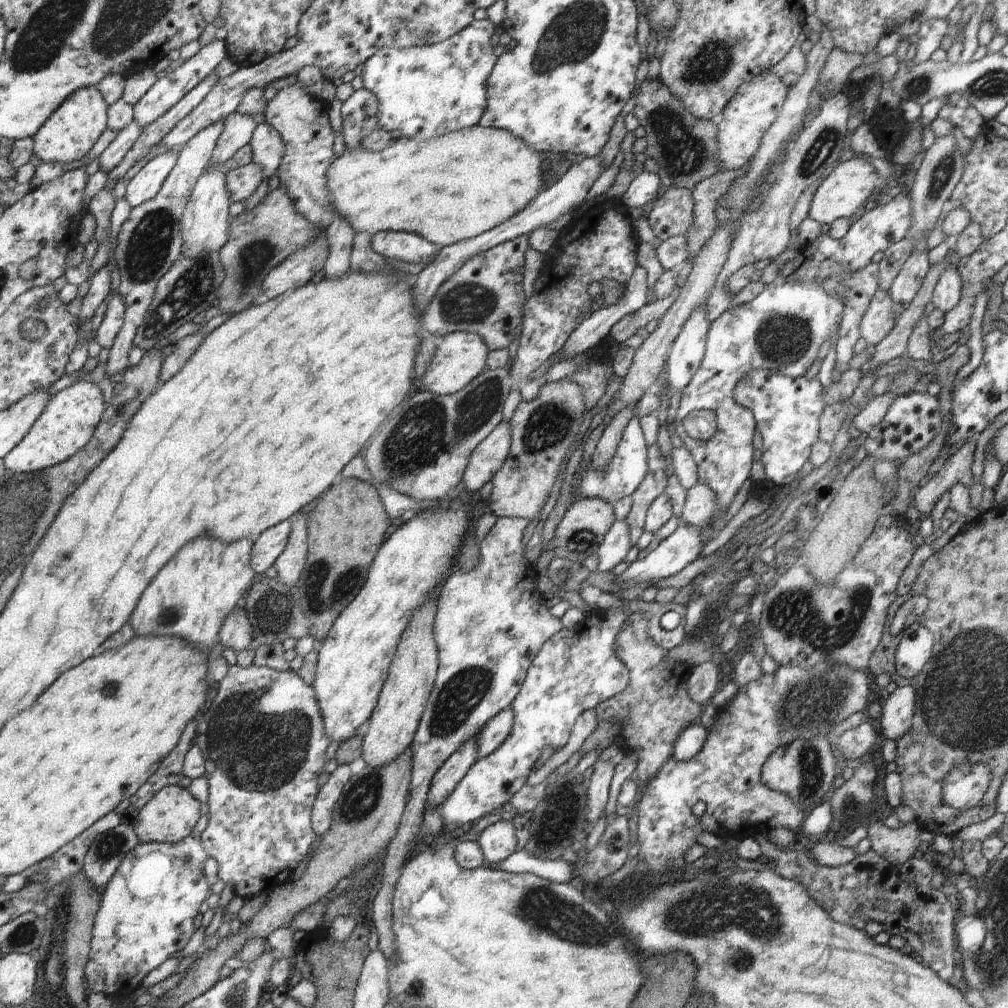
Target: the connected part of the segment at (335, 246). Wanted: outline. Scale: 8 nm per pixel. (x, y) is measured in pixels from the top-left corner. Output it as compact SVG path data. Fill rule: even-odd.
M333 212L332 223L325 229L328 236L329 255L324 263L325 278L338 278L351 268L350 252L354 244L355 230L342 218Z

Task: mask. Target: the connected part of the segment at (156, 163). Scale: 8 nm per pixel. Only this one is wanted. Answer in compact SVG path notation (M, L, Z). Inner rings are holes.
M164 152L139 170L139 172L130 179L127 186L124 199L131 208L136 208L144 202L152 200L160 190L166 176L172 172L174 165L178 160L178 153Z

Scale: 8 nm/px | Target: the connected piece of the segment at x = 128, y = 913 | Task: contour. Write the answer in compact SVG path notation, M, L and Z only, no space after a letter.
M192 832L190 836L186 836L184 840L174 842L174 844L164 842L138 843L126 856L124 856L124 858L122 858L118 870L114 872L114 876L110 878L109 883L102 890L103 897L94 920L94 926L92 926L90 954L88 956L88 962L86 962L86 968L84 968L84 978L88 983L88 994L102 993L111 998L116 998L118 996L126 997L129 993L142 985L142 980L144 980L152 970L158 968L160 964L172 957L176 952L183 950L186 944L188 944L190 936L194 934L194 917L200 912L202 902L204 902L212 892L211 886L208 886L206 876L204 876L204 863L208 858L209 856L204 846L202 846L201 834L198 832Z

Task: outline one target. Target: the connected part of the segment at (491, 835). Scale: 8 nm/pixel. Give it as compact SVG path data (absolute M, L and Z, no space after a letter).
M501 819L484 829L476 838L488 862L498 863L506 860L516 850L516 834L510 820Z

